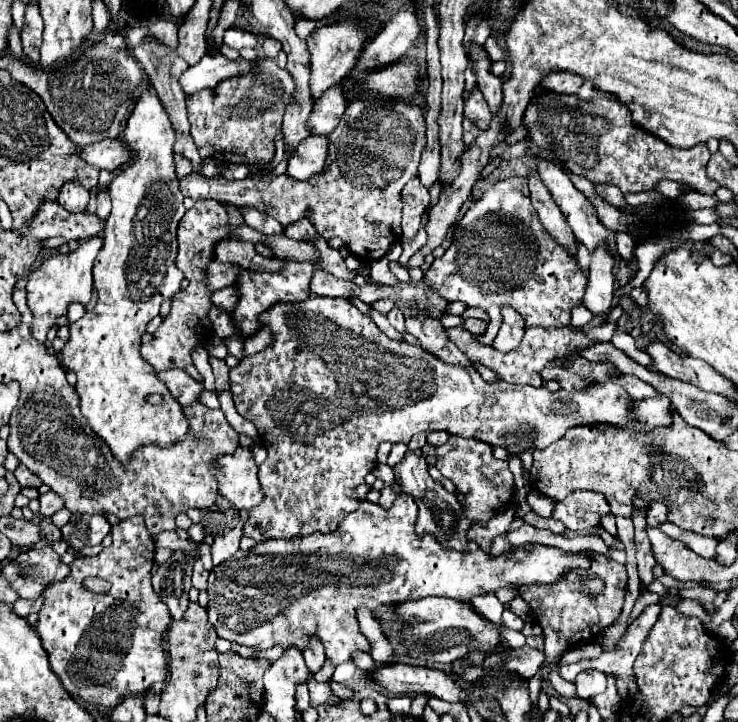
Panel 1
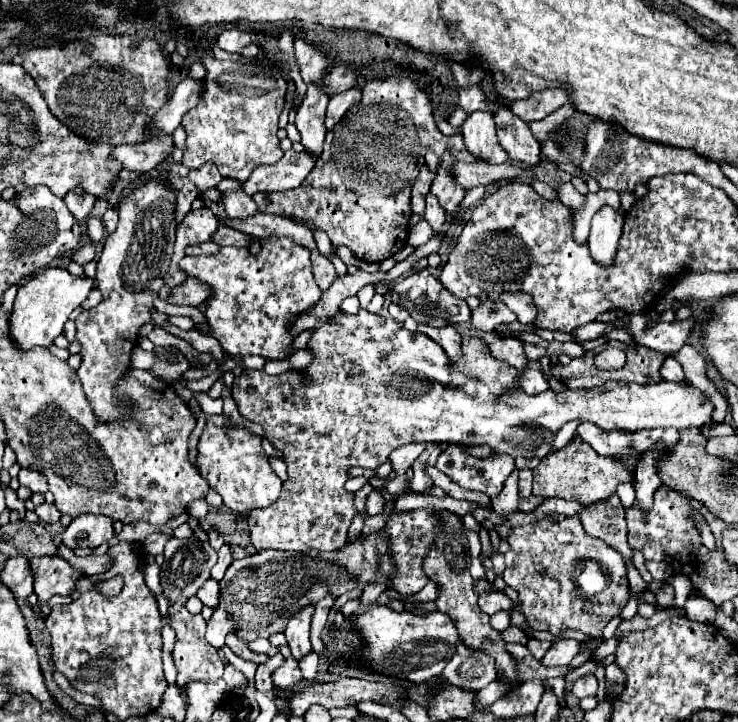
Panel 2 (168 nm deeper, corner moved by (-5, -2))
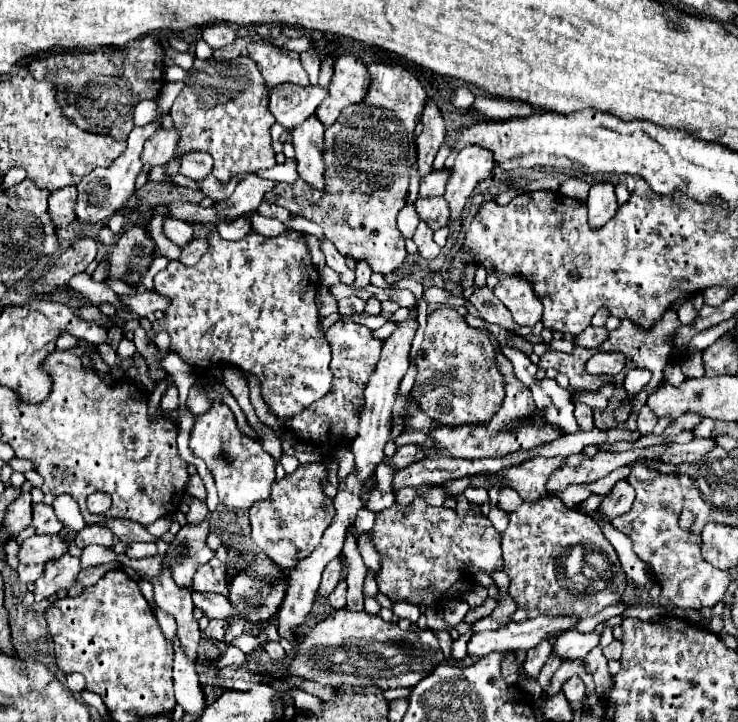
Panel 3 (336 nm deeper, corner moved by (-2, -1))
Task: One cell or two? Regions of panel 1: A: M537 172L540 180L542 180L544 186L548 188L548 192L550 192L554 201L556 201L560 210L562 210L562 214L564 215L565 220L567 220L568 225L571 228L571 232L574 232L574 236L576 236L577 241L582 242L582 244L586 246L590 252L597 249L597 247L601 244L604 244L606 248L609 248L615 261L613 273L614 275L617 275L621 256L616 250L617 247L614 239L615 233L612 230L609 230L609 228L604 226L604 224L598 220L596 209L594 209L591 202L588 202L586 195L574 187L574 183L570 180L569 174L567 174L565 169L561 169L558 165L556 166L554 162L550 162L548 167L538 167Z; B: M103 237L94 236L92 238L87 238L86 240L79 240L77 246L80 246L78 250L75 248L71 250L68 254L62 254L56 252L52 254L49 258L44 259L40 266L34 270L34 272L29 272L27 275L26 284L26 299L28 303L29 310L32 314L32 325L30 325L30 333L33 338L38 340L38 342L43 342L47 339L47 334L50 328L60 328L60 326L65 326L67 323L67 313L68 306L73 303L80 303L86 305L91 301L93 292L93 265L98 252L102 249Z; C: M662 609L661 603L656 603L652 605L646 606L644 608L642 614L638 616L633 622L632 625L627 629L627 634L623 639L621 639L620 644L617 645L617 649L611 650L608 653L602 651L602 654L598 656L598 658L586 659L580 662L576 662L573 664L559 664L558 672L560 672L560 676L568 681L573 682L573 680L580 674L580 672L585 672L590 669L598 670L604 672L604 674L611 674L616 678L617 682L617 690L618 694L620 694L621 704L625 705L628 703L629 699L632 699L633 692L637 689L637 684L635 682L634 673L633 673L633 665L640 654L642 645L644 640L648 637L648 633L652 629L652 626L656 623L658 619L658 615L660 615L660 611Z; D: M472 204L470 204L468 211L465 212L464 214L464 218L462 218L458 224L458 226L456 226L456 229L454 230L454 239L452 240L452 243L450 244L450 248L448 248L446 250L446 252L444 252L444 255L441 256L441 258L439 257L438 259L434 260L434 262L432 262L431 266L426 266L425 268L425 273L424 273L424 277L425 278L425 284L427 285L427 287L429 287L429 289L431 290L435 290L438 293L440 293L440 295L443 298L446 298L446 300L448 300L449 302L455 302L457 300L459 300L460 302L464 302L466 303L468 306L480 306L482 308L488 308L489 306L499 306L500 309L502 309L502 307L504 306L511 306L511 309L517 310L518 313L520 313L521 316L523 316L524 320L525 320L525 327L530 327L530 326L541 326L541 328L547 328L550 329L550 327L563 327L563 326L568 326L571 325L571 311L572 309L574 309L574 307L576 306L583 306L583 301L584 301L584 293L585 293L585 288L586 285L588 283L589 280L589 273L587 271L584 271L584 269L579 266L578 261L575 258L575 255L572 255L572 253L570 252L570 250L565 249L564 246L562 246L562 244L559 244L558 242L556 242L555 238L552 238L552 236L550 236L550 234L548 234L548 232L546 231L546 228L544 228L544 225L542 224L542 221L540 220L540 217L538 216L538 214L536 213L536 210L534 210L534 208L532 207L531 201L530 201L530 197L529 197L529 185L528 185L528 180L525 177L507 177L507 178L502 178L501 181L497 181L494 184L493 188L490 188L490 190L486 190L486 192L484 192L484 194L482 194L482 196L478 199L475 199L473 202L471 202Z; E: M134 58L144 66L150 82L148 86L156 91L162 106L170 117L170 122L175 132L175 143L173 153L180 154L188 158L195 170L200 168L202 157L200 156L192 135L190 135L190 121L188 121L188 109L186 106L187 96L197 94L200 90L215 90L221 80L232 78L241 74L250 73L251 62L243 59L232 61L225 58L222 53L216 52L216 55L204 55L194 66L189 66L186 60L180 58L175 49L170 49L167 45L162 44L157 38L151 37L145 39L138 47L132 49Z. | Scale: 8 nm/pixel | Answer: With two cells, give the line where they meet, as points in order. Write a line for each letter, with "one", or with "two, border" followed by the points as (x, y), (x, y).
A: one
B: one
C: one
D: one
E: two, border (189, 66), (177, 79), (179, 88), (186, 97)

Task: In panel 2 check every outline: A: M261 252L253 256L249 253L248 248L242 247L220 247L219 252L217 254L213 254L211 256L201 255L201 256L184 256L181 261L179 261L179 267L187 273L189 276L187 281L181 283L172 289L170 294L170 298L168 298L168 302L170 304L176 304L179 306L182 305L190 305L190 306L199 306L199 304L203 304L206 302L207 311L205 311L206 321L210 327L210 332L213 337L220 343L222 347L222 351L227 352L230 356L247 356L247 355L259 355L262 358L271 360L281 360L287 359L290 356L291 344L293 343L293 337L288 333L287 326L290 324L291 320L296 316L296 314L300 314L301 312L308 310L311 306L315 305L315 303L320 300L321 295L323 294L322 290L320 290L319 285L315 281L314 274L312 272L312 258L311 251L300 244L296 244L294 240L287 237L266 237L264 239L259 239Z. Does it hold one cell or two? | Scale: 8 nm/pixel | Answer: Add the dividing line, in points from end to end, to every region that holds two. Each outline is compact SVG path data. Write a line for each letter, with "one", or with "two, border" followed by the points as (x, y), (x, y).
A: two, border (189, 277), (191, 275), (195, 276), (210, 285), (211, 293), (206, 301)

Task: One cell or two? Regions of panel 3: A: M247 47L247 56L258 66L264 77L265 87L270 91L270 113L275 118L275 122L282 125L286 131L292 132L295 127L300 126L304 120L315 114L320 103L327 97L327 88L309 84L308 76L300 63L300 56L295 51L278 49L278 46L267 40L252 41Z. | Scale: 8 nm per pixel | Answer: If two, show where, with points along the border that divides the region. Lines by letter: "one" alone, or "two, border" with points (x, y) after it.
A: two, border (309, 84), (299, 85), (284, 82), (277, 84), (270, 91)

